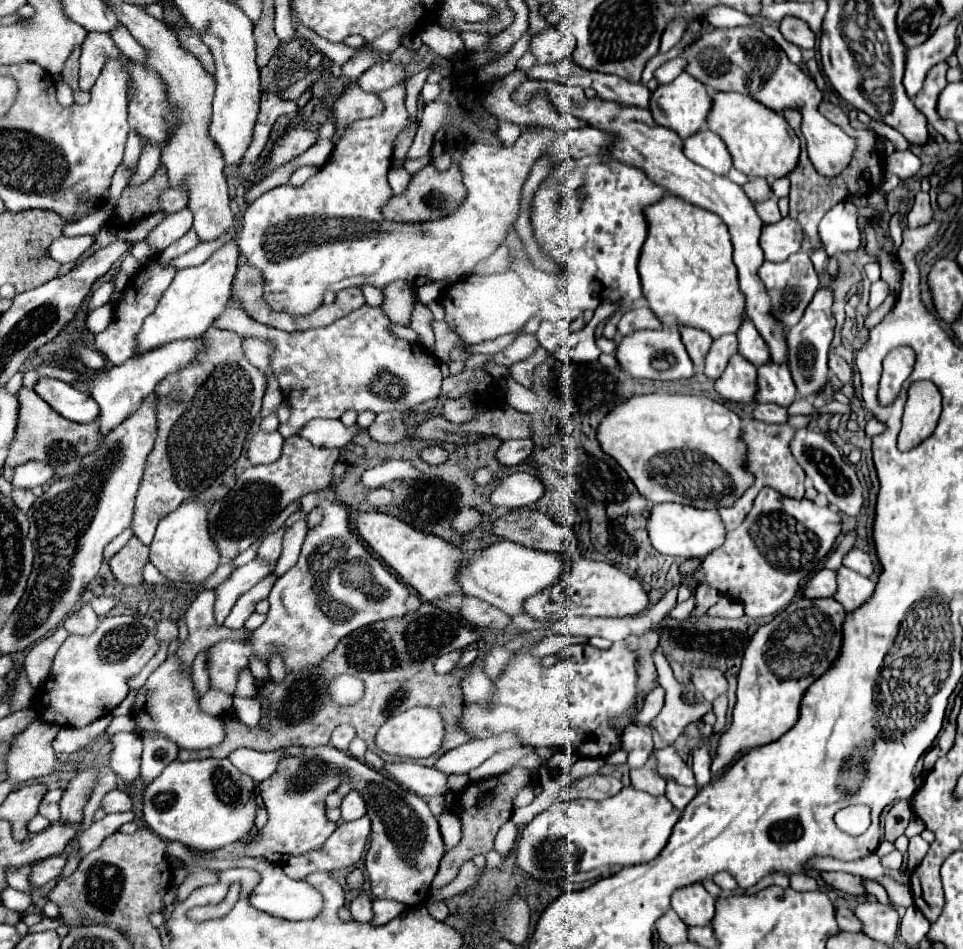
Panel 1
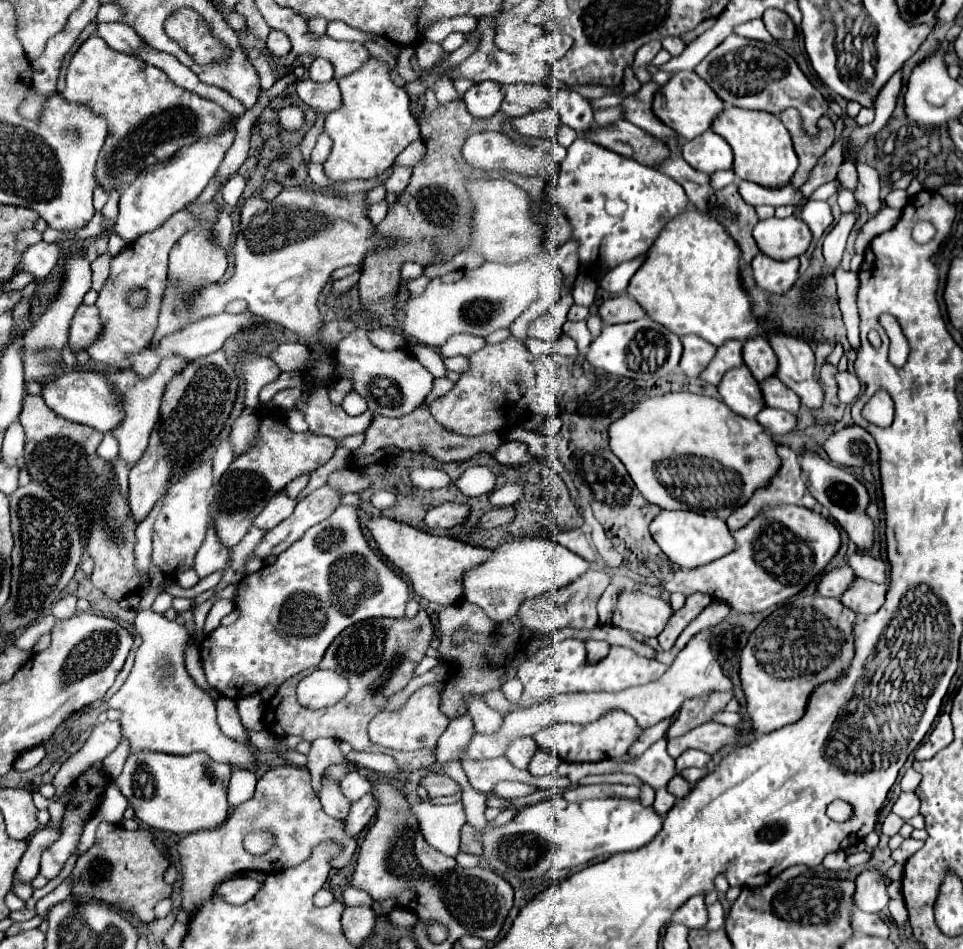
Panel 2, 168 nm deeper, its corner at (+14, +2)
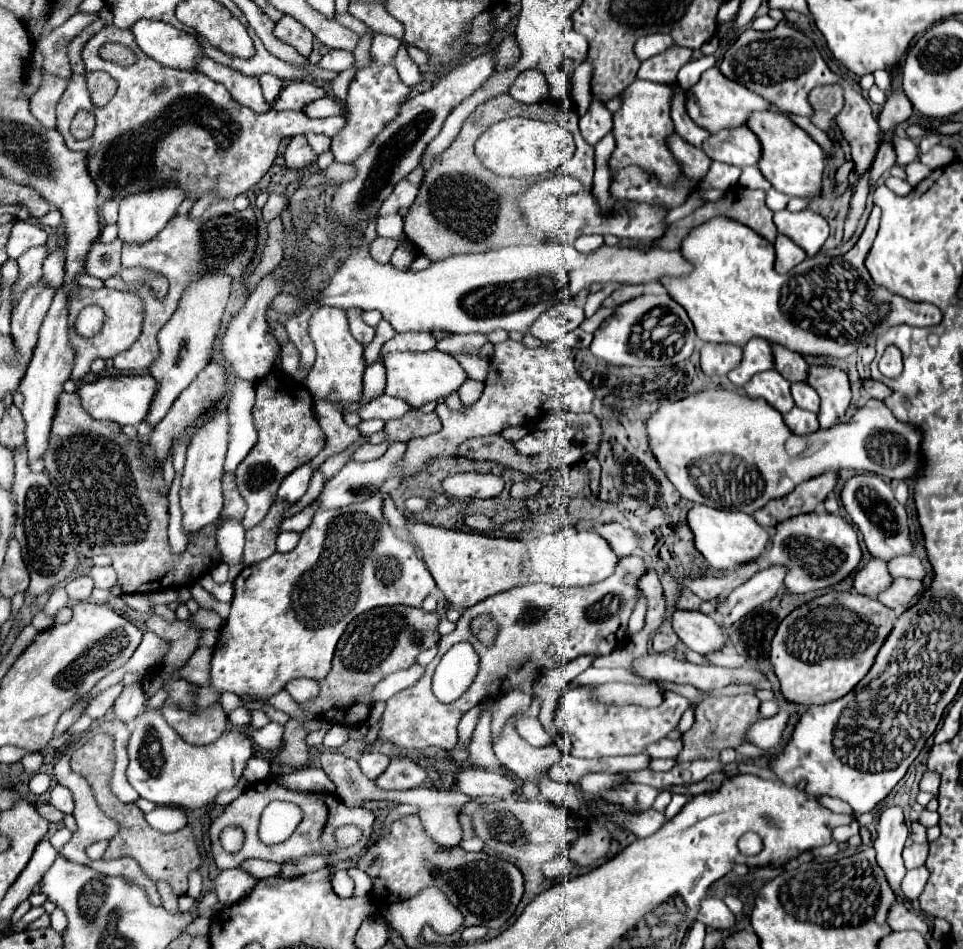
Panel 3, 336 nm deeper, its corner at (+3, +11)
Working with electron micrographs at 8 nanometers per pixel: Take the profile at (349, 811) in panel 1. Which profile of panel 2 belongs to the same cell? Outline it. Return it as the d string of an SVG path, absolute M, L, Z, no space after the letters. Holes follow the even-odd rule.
M358 769L350 771L350 773L340 781L340 787L342 787L342 793L344 793L352 803L372 791L370 779L368 779L366 775L362 775Z

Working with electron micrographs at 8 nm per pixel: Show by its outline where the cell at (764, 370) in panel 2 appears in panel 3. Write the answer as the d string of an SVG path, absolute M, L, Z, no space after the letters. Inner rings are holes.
M771 344L773 350L773 362L775 362L775 370L779 374L783 374L783 378L787 378L789 382L805 382L807 378L807 362L803 360L801 354L779 346L779 344Z

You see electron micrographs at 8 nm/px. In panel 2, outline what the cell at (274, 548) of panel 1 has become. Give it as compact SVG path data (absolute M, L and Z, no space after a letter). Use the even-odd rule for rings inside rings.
M282 489L280 493L276 493L276 495L268 501L268 505L262 509L262 513L254 519L254 525L260 527L260 529L264 529L264 531L270 531L270 529L274 529L280 521L284 521L284 519L294 511L294 507L296 507L296 499L288 497L288 495L284 493L284 489Z

